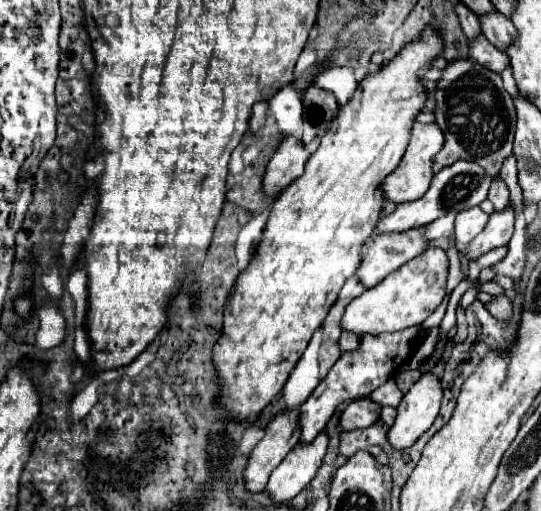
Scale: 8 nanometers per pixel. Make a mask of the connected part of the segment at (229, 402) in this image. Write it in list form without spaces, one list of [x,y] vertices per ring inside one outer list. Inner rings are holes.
[[[427,26],[415,42],[409,42],[399,50],[383,68],[375,74],[367,74],[359,82],[353,98],[339,108],[339,114],[321,138],[319,148],[307,160],[305,172],[273,202],[263,240],[249,266],[237,278],[235,292],[225,308],[223,336],[213,348],[213,362],[223,386],[223,406],[235,414],[237,420],[261,414],[261,410],[281,392],[313,332],[323,324],[329,308],[335,304],[345,280],[359,268],[361,248],[373,234],[385,204],[383,194],[379,194],[379,182],[383,182],[383,178],[401,162],[411,136],[411,126],[427,102],[419,70],[429,70],[433,60],[439,58],[441,40],[439,30]]]

